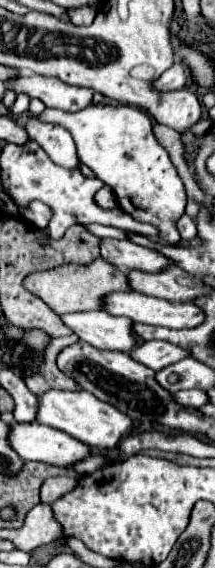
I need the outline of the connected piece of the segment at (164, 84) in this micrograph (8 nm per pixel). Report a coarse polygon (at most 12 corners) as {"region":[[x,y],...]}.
{"region":[[176,61],[160,79],[158,89],[186,85],[186,65]]}

